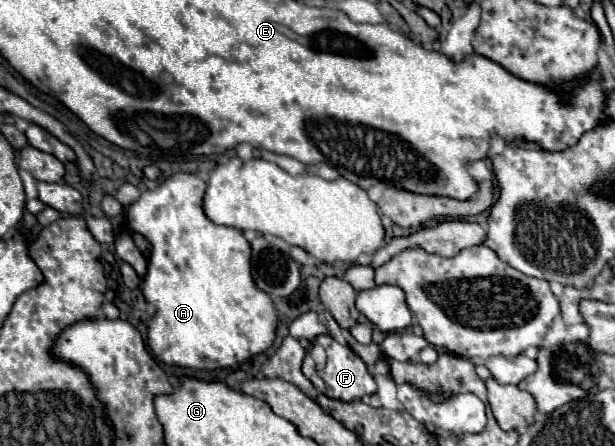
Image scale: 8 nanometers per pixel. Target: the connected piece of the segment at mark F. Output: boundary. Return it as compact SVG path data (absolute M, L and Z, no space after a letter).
M318 336L316 338L316 344L324 346L326 348L326 354L328 354L328 364L322 372L316 370L314 366L314 360L312 356L308 354L304 358L304 366L302 366L302 372L304 376L328 398L334 398L334 400L342 400L342 402L354 402L354 400L360 400L362 396L370 396L376 392L376 382L374 378L368 374L366 370L366 364L362 362L362 358L358 354L354 354L348 346L342 346L340 342L336 342L332 336Z

